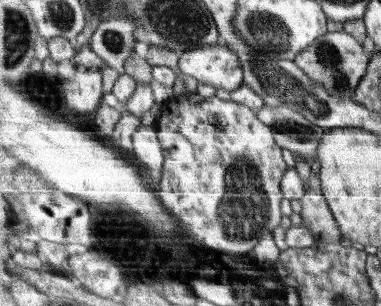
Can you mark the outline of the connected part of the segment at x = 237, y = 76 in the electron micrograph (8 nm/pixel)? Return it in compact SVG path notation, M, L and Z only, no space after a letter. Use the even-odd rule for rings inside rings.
M227 44L204 45L195 50L184 51L181 55L181 72L205 85L229 91L245 85L246 70L242 60Z

